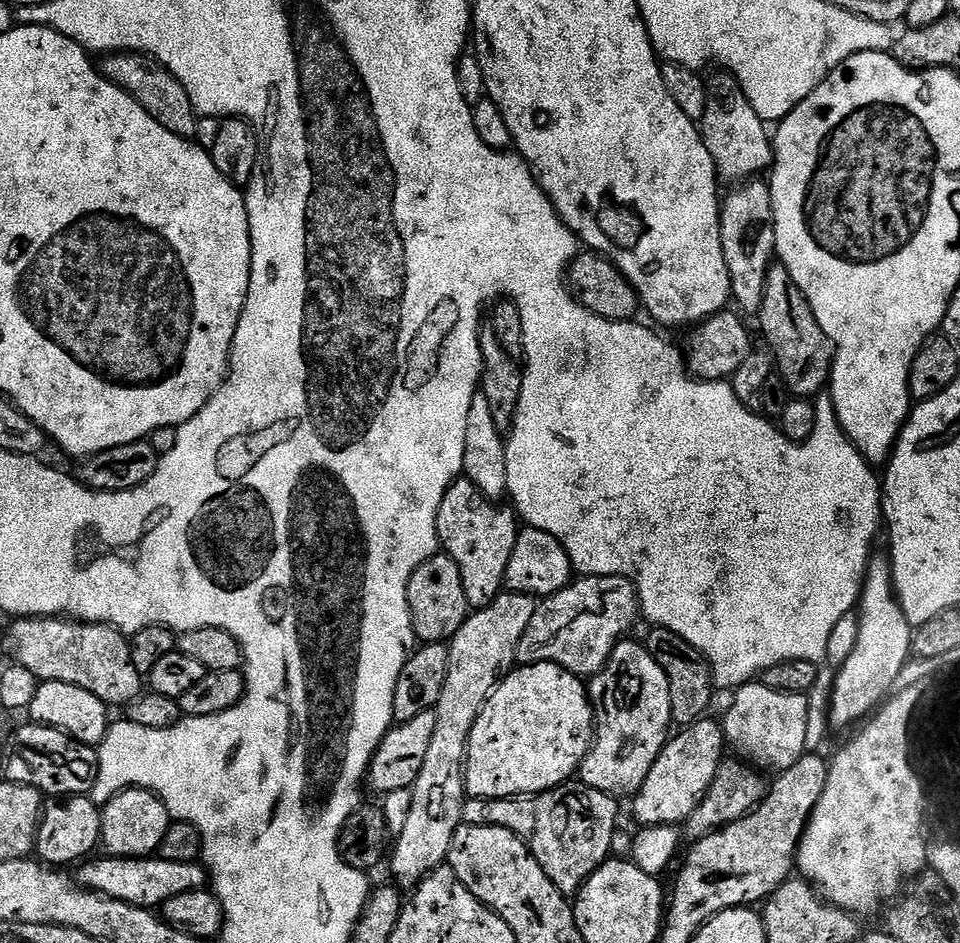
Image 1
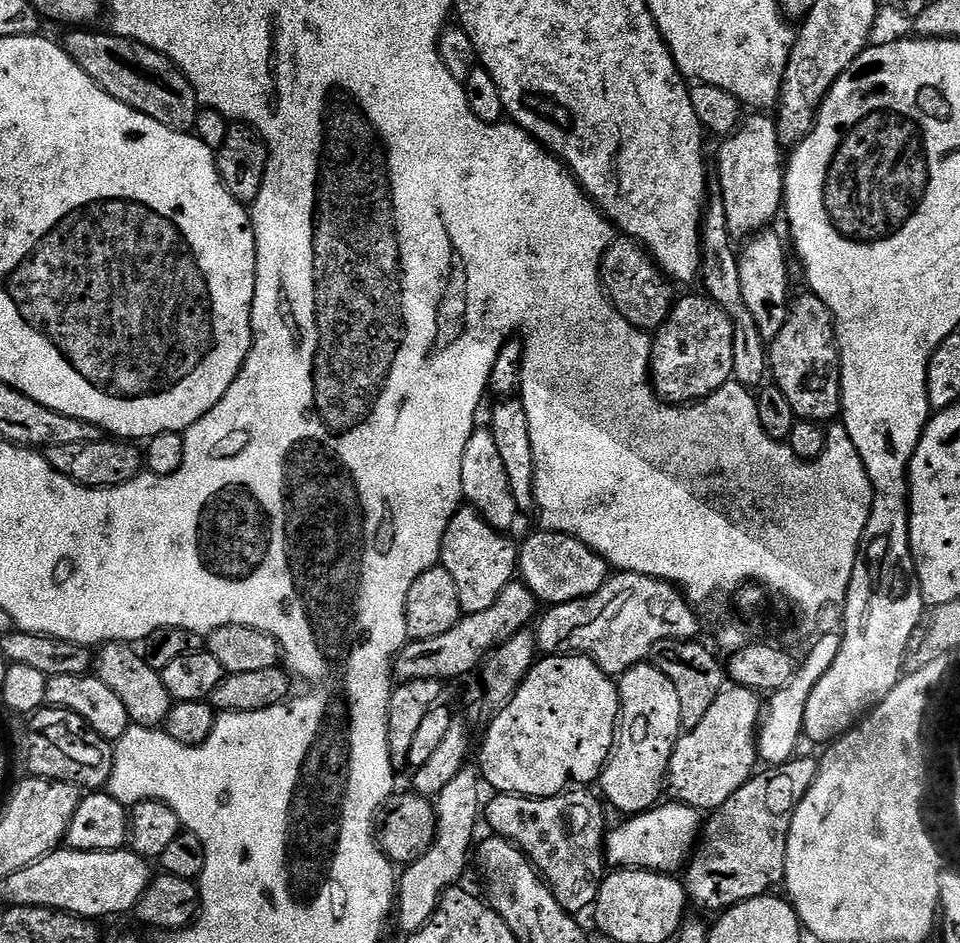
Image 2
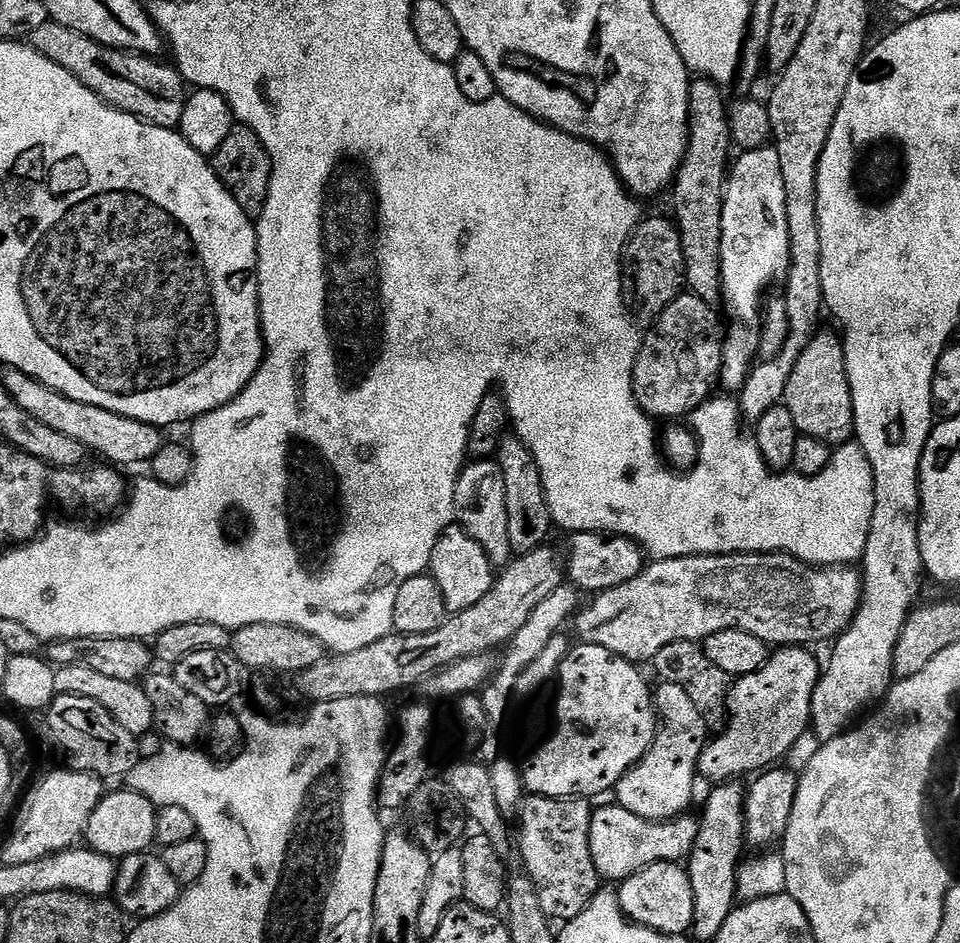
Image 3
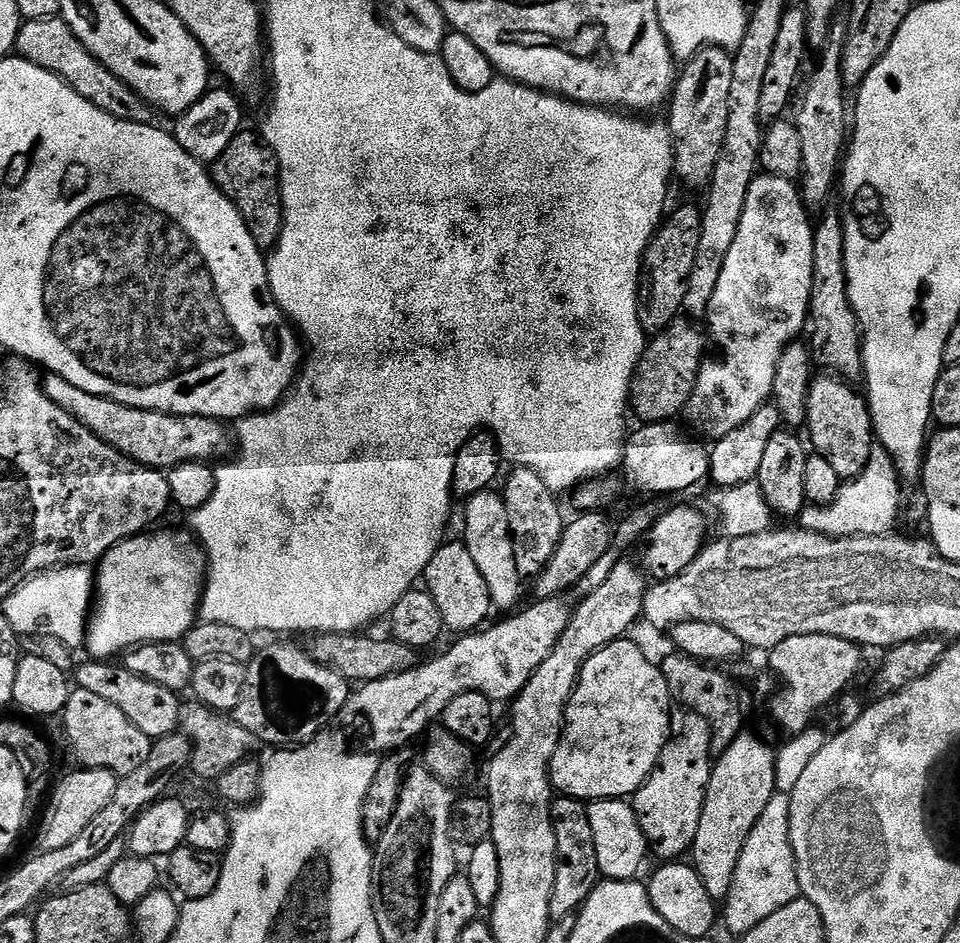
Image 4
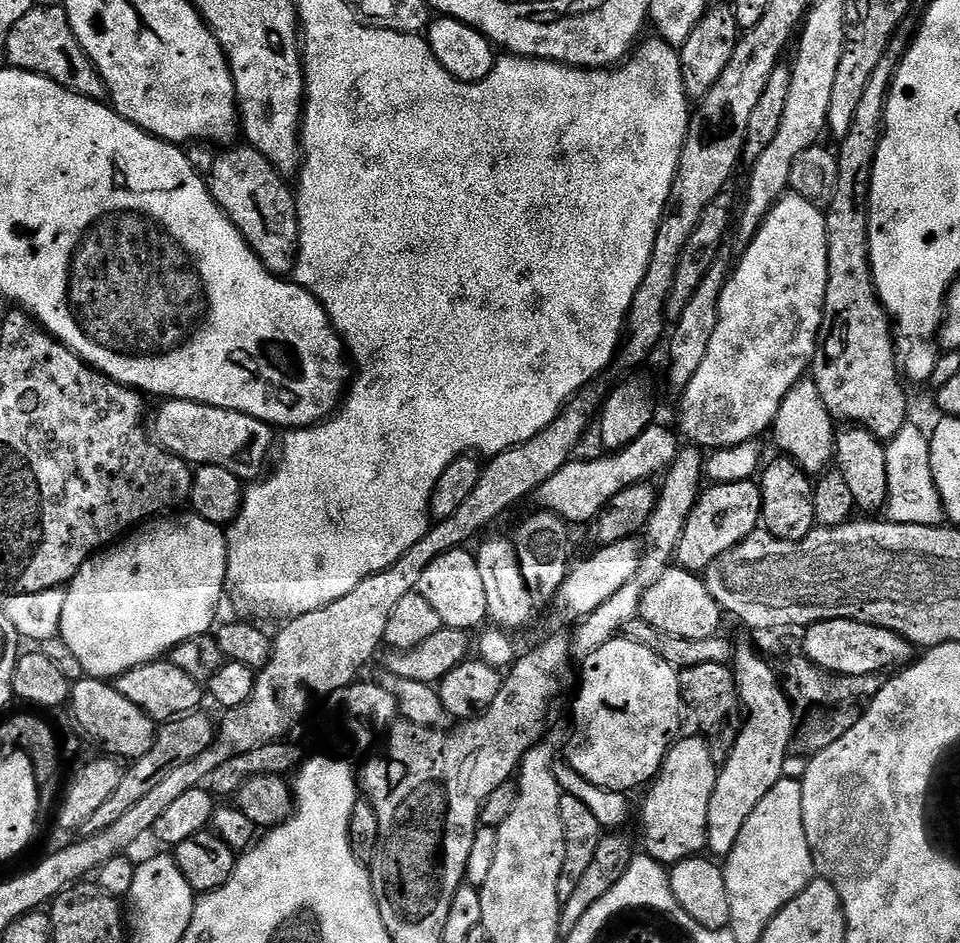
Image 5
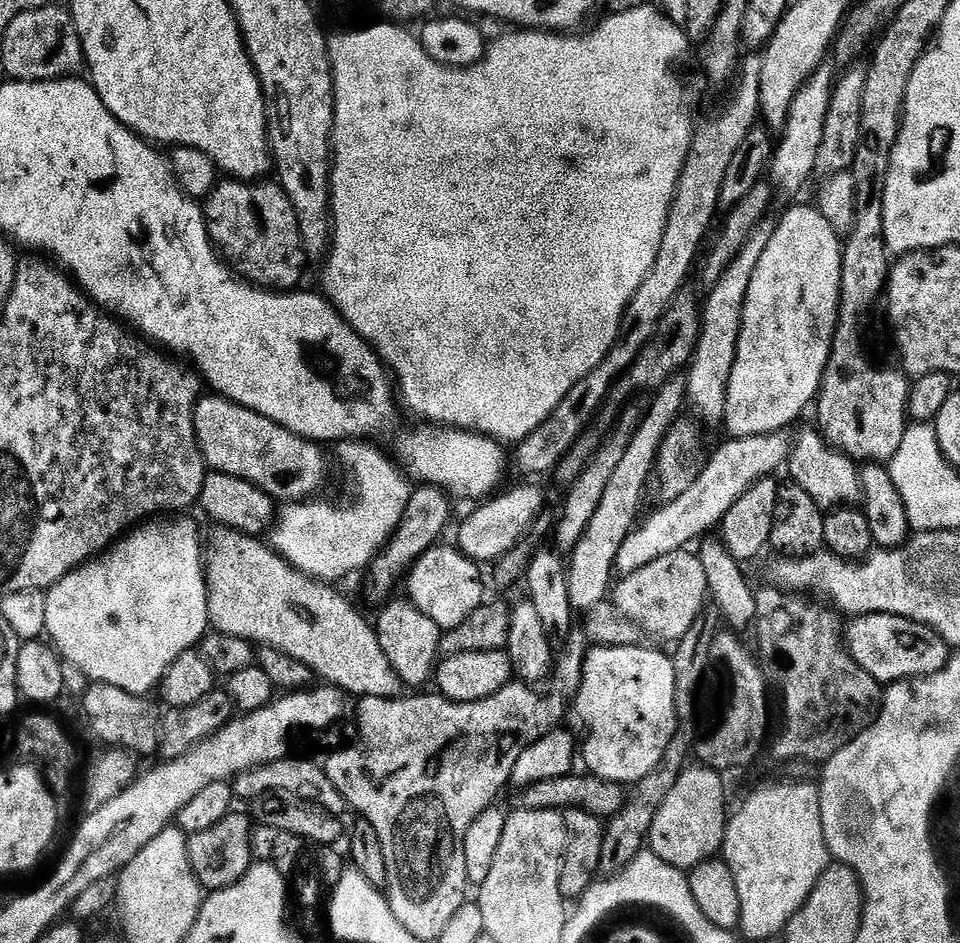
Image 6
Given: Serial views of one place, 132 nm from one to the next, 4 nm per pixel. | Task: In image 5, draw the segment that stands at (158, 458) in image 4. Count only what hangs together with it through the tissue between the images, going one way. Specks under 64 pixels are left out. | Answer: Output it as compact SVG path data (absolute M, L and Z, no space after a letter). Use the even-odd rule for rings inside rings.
M168 400L161 404L164 405L157 410L156 421L153 424L151 421L150 424L155 443L160 447L173 452L178 458L187 460L192 466L201 464L222 466L222 470L230 470L230 474L234 474L242 482L255 482L265 475L269 467L268 455L272 452L273 425L262 422L250 414L242 414L218 406L206 406L189 400Z

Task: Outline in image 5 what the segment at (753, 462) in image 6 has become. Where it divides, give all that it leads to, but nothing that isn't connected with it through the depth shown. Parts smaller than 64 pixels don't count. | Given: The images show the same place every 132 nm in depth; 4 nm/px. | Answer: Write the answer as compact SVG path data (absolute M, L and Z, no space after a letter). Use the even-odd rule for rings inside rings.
M639 537L626 538L616 543L600 546L588 560L577 562L569 569L565 582L558 590L552 610L564 622L577 623L587 618L614 594L634 579L643 559L644 544Z

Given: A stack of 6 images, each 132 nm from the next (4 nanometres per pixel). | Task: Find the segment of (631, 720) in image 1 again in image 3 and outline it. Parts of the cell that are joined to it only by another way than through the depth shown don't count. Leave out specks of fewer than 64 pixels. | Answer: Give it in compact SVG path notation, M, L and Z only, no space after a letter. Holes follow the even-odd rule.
M673 687L672 692L664 696L664 701L659 701L658 712L662 717L662 727L659 729L656 741L653 742L648 753L641 758L634 767L618 781L614 789L615 803L624 807L638 818L653 821L673 820L683 816L689 811L692 804L692 791L696 788L698 781L698 765L700 754L704 751L706 737L704 737L704 720L700 717L697 701L692 693L684 691L683 688Z

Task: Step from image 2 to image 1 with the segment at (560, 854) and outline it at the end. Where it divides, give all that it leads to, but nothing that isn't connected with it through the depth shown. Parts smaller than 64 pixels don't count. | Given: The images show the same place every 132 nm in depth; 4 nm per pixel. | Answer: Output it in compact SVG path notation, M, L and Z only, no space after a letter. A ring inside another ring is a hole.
M569 782L548 792L538 792L535 796L465 799L462 821L465 824L489 824L510 830L528 847L556 889L565 898L572 898L590 878L590 874L594 874L594 870L609 859L612 839L618 830L616 815L620 808L616 804L619 804L617 797L579 782Z

